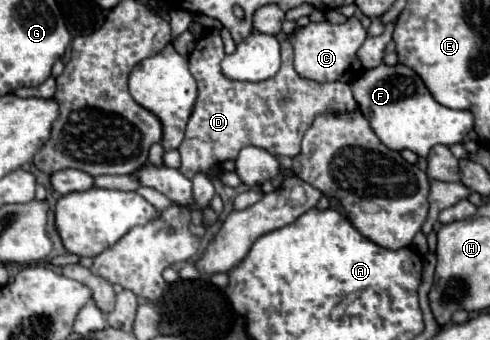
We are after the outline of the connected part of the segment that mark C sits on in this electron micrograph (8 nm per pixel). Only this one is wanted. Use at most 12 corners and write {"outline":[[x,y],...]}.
{"outline":[[310,22],[290,36],[294,66],[314,82],[352,82],[366,30]]}

